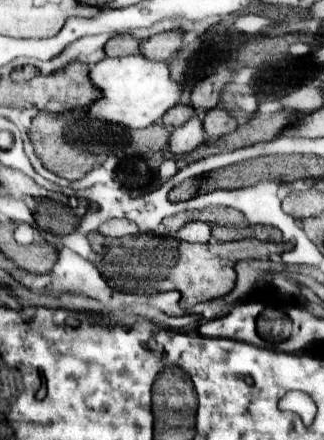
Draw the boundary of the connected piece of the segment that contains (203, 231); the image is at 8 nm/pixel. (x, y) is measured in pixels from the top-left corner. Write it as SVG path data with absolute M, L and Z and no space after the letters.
M191 221L181 227L177 239L187 243L207 243L211 239L211 225L203 221Z

